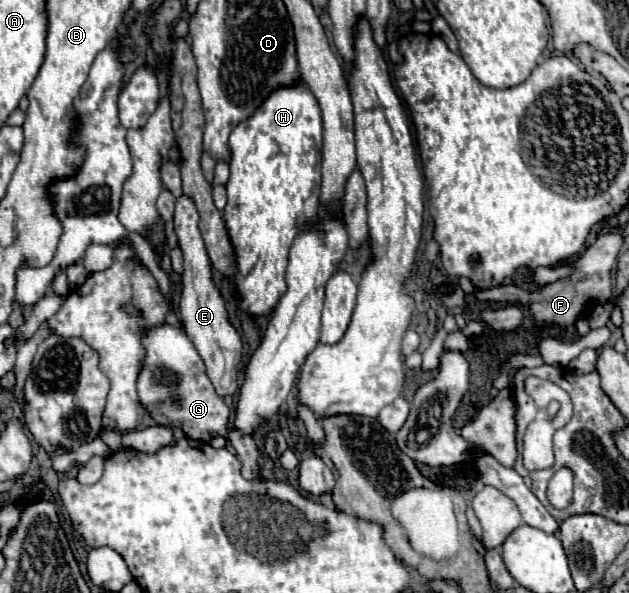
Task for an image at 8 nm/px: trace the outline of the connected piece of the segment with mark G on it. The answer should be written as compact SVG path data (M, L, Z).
M166 324L166 328L154 328L154 332L146 336L146 368L142 368L138 376L138 396L142 404L146 404L150 416L162 426L182 430L186 436L200 442L210 442L214 436L228 438L242 464L242 476L246 480L260 478L256 442L252 436L230 428L230 410L216 394L210 378L206 376L202 358L180 328Z

